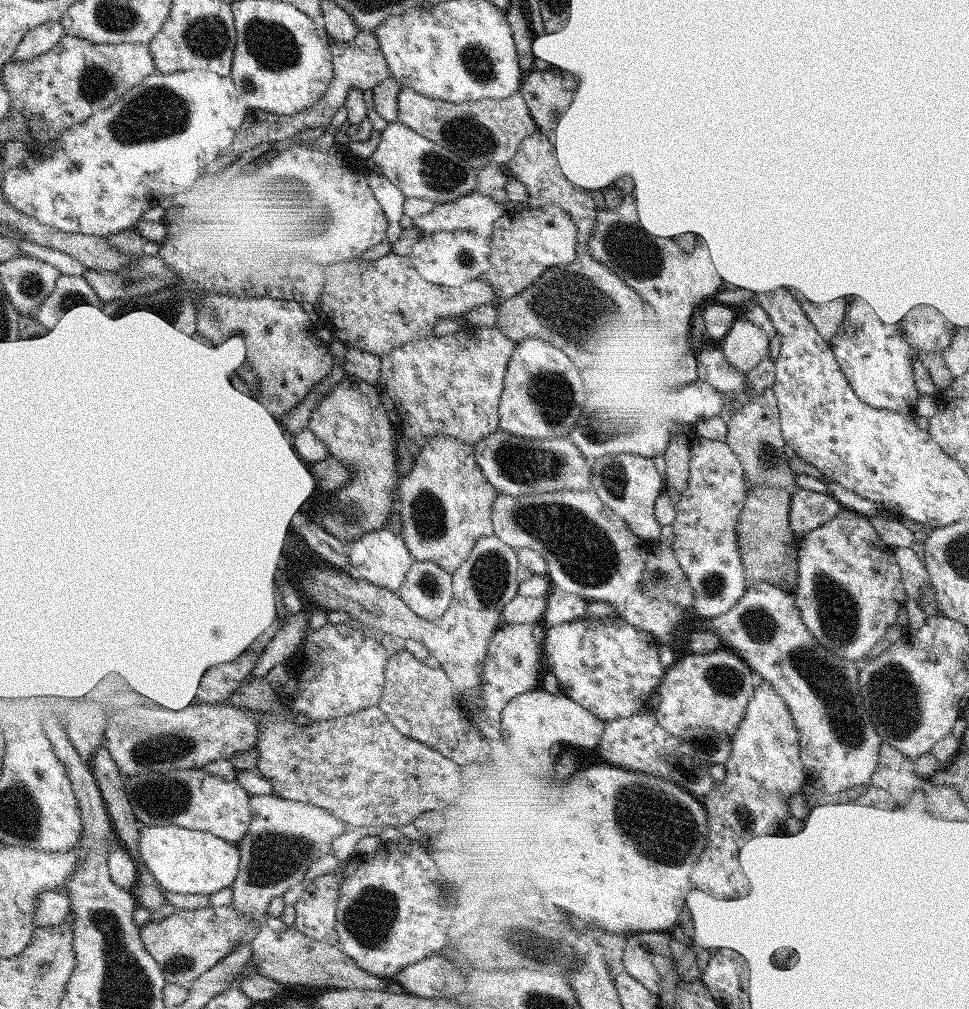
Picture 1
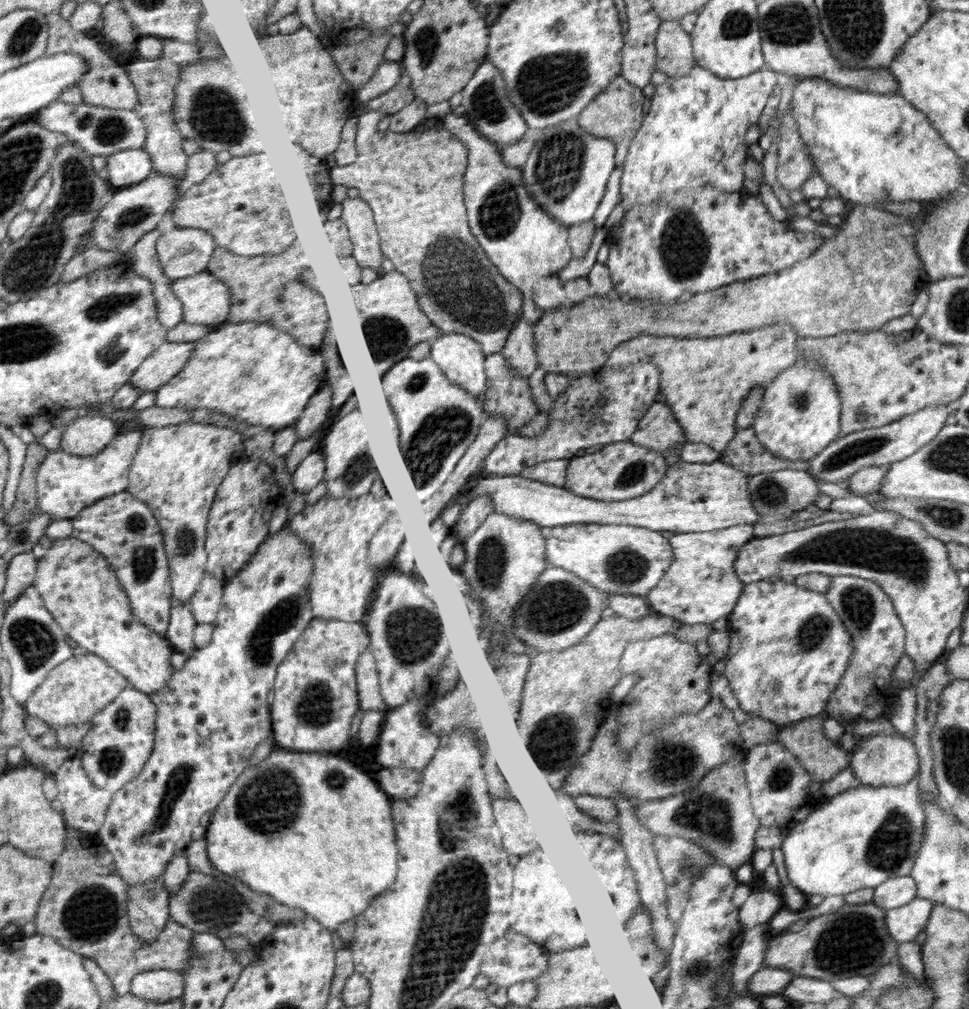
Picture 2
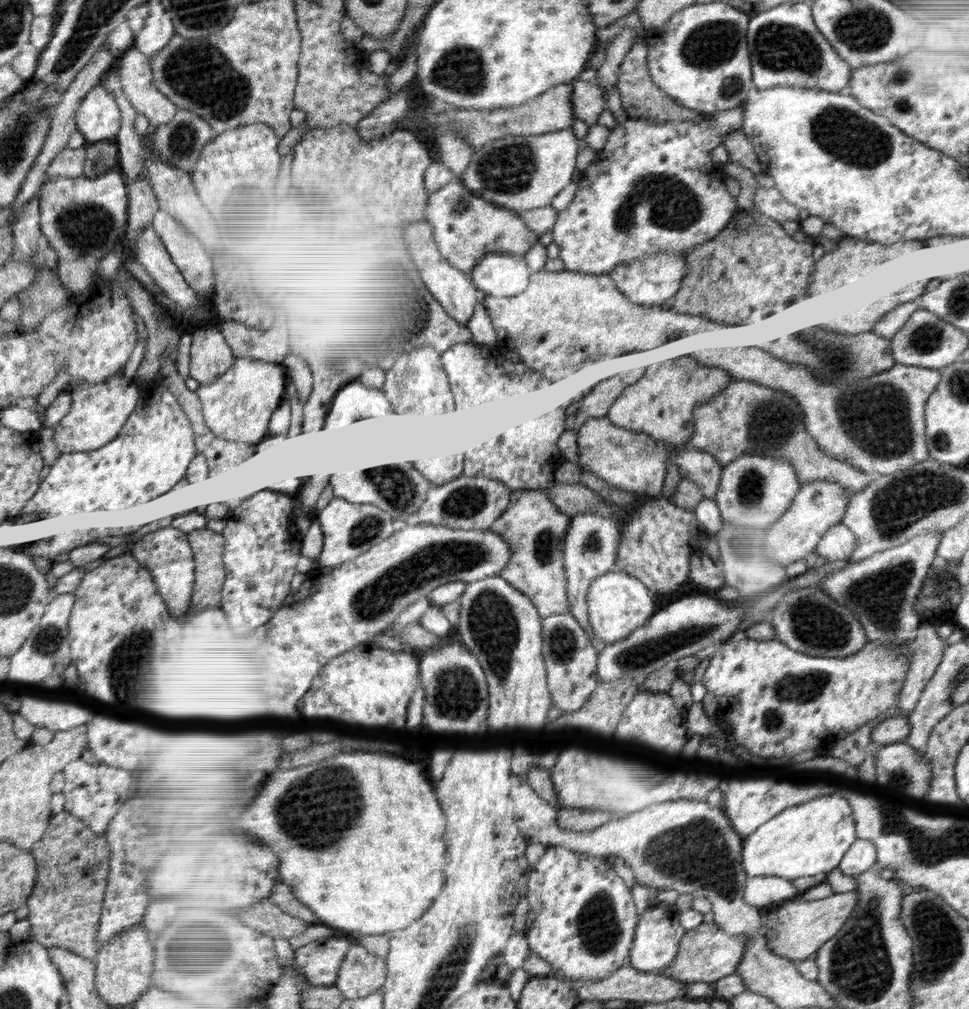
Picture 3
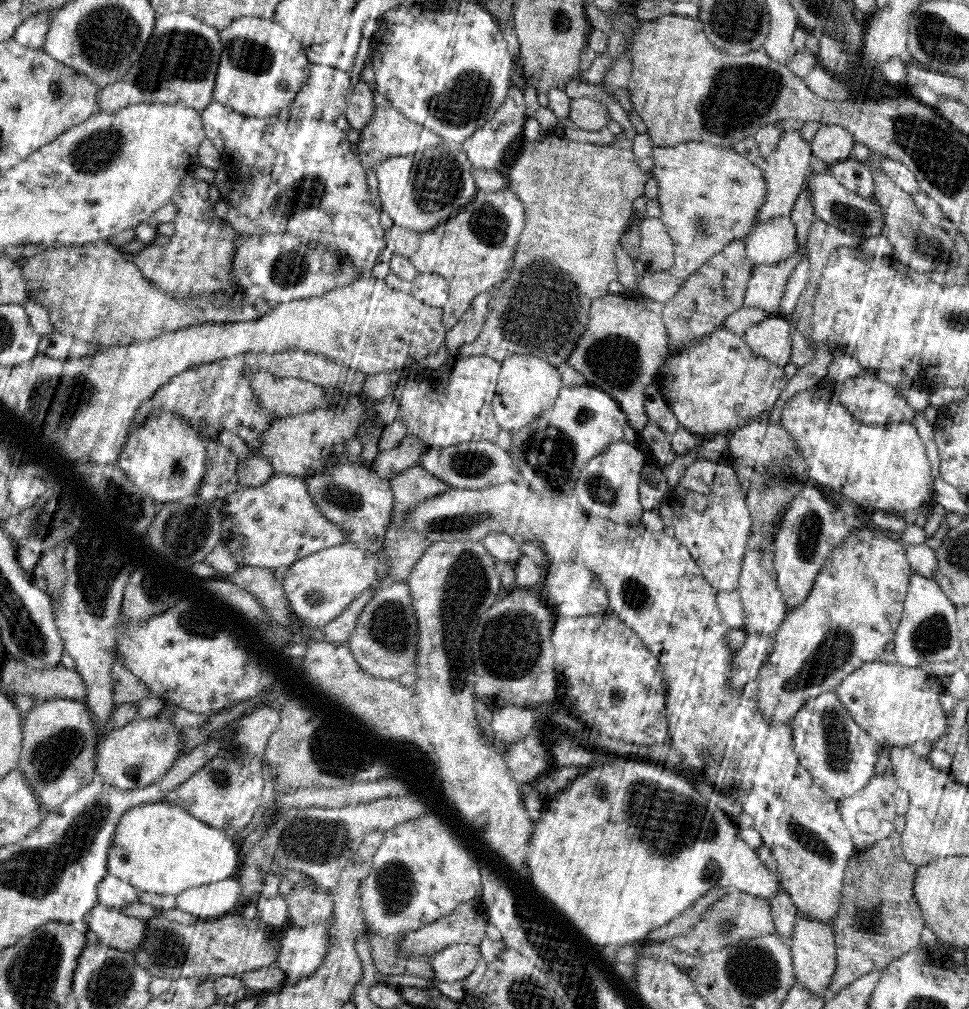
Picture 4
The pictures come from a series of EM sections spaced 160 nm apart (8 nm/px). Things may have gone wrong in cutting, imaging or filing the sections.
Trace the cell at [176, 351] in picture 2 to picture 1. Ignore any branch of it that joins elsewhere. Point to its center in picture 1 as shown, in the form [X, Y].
[744, 344]

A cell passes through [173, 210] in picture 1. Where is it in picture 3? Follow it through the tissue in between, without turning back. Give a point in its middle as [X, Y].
[770, 202]

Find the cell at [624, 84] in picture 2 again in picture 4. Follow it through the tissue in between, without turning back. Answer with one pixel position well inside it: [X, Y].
[386, 135]

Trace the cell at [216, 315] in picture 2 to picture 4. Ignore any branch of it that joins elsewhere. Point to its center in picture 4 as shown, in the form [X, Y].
[762, 291]

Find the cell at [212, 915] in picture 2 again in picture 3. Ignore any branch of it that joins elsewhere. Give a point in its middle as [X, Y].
[264, 916]

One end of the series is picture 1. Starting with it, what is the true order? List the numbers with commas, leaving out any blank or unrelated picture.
1, 3, 4, 2

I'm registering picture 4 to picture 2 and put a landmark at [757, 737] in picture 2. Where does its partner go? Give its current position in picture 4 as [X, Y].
[256, 731]

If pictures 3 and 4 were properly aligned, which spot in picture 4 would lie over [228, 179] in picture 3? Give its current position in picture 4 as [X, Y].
[716, 193]

